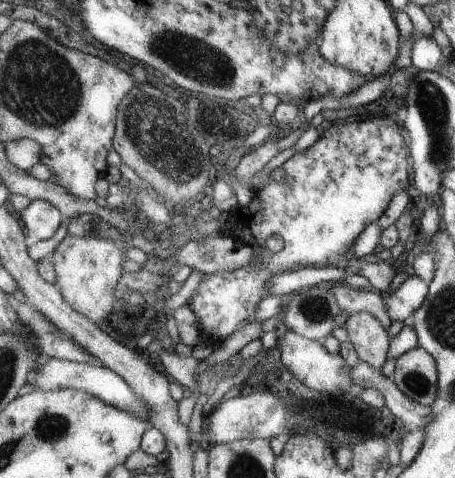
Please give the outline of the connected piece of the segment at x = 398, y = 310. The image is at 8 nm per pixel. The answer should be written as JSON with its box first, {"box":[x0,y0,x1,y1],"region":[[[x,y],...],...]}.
{"box":[385,274,430,322],"region":[[[417,274],[404,281],[401,286],[385,300],[385,310],[392,321],[408,322],[413,314],[425,304],[430,293],[430,283]]]}

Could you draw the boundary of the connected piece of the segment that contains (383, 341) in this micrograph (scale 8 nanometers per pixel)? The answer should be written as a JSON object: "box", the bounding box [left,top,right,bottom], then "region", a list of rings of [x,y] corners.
{"box":[345,312,391,370],"region":[[[369,312],[351,313],[345,329],[349,346],[357,352],[359,360],[381,370],[391,350],[389,334],[383,324]]]}

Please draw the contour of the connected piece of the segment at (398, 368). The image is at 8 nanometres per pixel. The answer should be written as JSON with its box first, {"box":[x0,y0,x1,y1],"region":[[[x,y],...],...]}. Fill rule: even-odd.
{"box":[391,346,439,406],"region":[[[419,346],[396,359],[391,374],[395,384],[413,400],[433,406],[439,398],[439,374],[436,357]]]}

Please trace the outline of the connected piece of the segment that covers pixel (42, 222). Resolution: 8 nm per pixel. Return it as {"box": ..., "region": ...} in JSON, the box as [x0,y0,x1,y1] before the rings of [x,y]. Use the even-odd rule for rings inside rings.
{"box":[20,199,64,241],"region":[[[41,199],[31,201],[20,215],[28,230],[29,241],[48,240],[55,236],[64,221],[59,208]]]}

